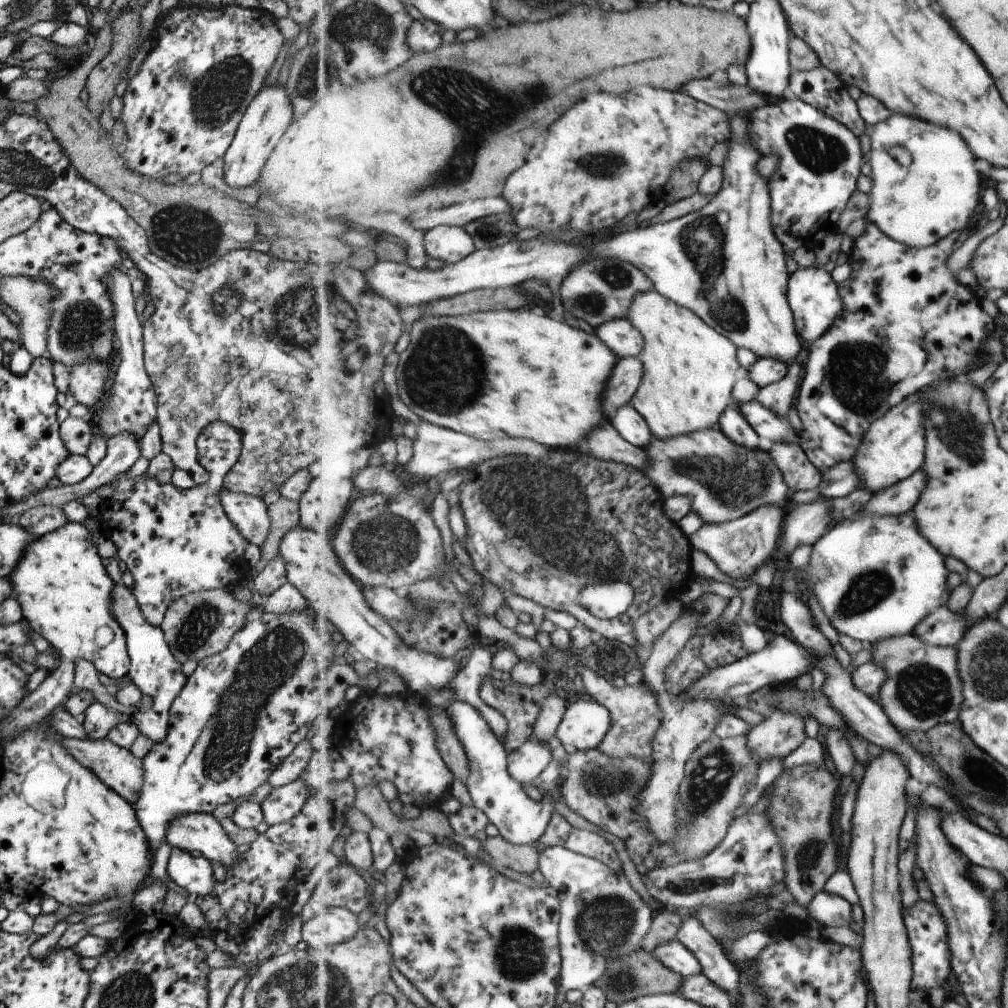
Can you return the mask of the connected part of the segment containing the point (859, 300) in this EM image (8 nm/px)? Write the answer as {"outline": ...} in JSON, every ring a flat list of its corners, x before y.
{"outline":[[868,222,864,233,855,239,849,262,851,278,839,285,844,317,811,345,806,364,809,368,795,405,802,427,801,446,823,474,837,464,856,458,872,424,894,406,923,392,923,388,977,370,973,362,994,326,991,317,981,310,982,298,959,283,947,266,959,236,961,231,948,234,931,246,917,248,901,244,885,234,877,223]]}

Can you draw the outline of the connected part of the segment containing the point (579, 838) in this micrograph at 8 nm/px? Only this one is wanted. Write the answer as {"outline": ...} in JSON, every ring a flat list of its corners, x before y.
{"outline":[[574,828,570,832,570,837,565,846,572,851,599,859,607,866,613,868,615,872,621,872,623,864,619,861,617,850,601,834]]}

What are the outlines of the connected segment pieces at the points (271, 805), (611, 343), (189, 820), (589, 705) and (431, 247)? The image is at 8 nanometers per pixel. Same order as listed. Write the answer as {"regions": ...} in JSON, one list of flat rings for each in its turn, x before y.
{"regions":[[[295,779,285,786,272,788,259,804,263,822,271,826,293,818,312,792,302,779]],[[628,319,606,322,595,330,595,334,618,356,639,357,644,352,644,334]],[[185,813,169,821,164,840,171,847,199,852,208,861,217,860,225,870,240,857,216,818,209,813]],[[593,699,570,703,557,728,557,736,568,753,597,748,612,729,612,711]],[[439,225,425,232,424,243,429,257,452,265,477,251,477,245,467,229,459,225]]]}

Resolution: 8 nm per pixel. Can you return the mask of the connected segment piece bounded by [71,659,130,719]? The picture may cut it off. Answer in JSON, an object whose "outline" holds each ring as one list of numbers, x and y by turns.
{"outline":[[77,659,77,662,74,662,71,693,77,693,78,691,92,692,95,701,102,707,116,713,123,713,129,719,130,709,117,702,113,695,105,691,103,678,89,661,83,659]]}

